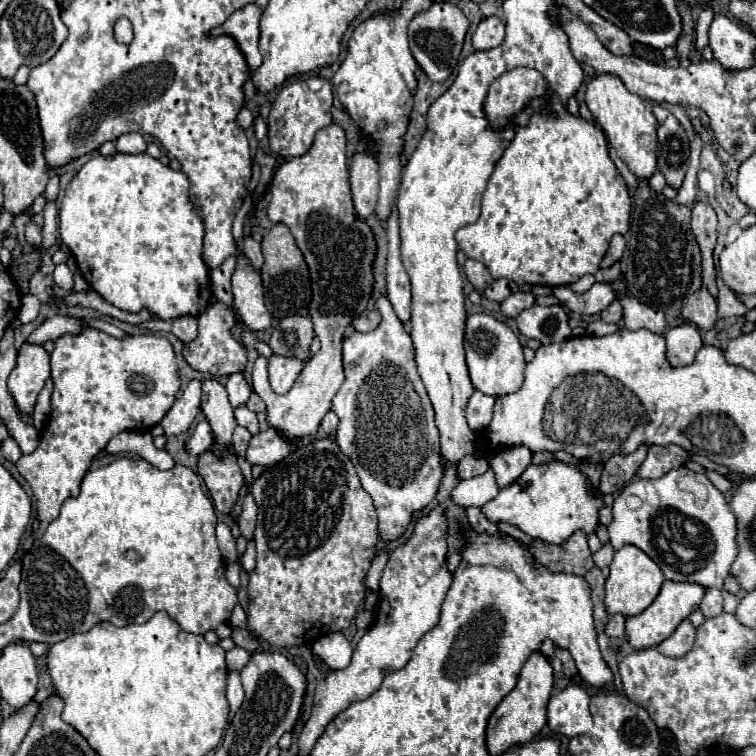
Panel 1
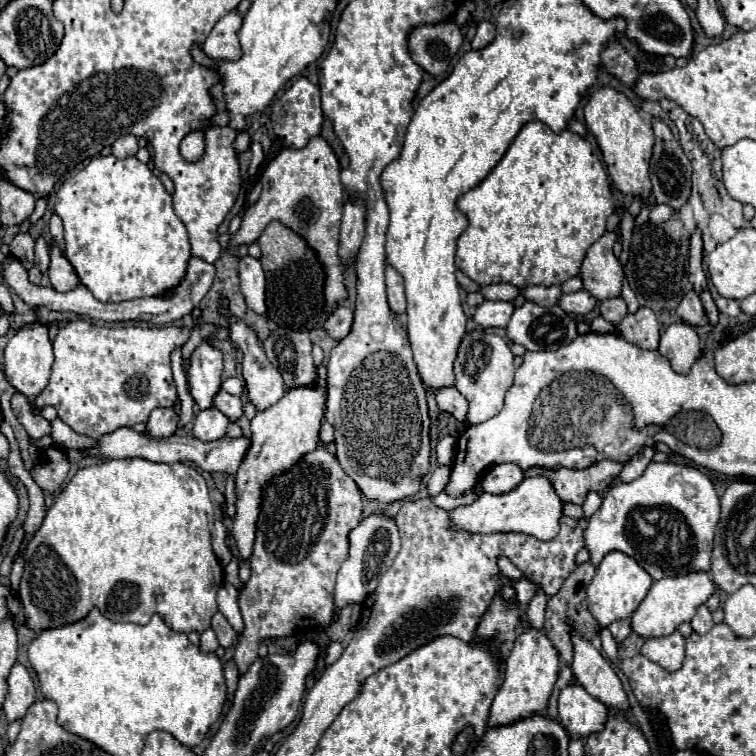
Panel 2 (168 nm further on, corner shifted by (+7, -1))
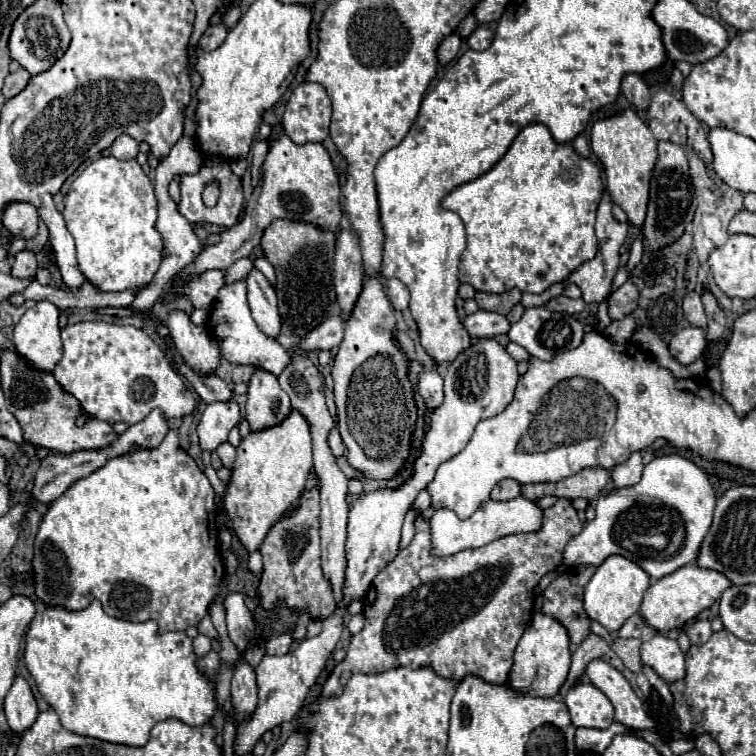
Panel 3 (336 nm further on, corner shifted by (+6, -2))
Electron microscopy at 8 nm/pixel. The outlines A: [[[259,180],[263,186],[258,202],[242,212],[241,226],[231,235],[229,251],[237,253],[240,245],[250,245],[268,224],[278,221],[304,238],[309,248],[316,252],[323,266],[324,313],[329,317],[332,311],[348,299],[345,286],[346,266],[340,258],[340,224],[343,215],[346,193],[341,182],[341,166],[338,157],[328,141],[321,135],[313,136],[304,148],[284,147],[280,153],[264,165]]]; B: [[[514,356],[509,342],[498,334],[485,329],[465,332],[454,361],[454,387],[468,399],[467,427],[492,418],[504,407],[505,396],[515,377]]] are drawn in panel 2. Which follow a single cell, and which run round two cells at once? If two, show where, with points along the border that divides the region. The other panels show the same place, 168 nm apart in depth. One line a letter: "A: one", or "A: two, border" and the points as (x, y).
A: one
B: one

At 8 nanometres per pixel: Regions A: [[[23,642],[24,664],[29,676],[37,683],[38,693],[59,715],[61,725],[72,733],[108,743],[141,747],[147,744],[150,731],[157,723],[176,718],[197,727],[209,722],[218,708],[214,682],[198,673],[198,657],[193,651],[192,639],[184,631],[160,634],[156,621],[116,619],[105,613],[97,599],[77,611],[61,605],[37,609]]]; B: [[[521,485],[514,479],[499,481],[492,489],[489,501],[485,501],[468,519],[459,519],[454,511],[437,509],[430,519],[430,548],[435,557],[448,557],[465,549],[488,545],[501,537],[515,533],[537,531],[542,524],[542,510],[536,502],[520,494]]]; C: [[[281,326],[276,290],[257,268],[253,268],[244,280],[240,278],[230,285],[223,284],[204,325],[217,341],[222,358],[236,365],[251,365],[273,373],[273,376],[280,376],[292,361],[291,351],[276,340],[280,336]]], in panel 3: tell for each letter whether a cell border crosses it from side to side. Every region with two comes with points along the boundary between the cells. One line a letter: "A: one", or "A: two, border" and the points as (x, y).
A: one
B: two, border (520, 494), (510, 500), (490, 499)
C: two, border (244, 279), (247, 289), (246, 297), (252, 319), (262, 332), (275, 339)

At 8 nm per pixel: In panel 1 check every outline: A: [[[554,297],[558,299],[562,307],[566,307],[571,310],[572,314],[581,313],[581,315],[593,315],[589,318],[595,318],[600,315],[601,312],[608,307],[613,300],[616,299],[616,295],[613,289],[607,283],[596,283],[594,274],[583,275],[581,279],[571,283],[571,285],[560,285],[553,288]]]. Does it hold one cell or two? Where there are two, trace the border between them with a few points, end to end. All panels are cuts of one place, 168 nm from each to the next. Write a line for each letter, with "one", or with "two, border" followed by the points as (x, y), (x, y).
A: two, border (595, 283), (580, 293), (575, 292), (568, 286)

